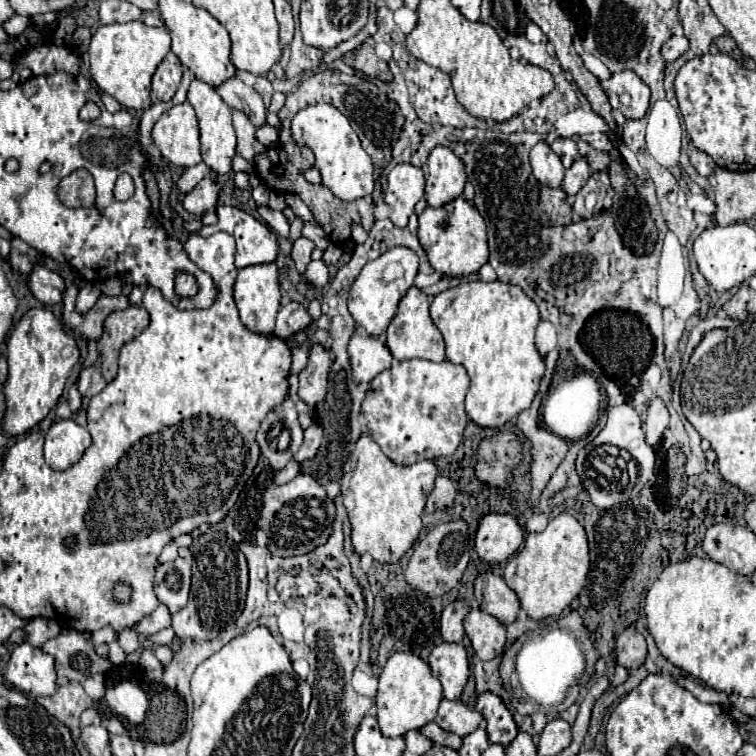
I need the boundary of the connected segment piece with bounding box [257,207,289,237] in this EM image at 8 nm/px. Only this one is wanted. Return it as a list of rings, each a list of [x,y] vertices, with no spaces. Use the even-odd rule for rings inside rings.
[[[257,207],[257,211],[275,233],[279,233],[283,237],[289,237],[289,221],[281,211],[273,211],[269,207]]]

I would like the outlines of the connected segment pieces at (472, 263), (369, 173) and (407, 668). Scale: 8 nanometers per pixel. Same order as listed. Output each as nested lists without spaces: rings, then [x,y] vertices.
[[[457,197],[443,207],[427,207],[419,215],[419,241],[429,255],[429,263],[445,277],[463,277],[479,271],[489,257],[487,225],[473,203]]]
[[[311,105],[301,109],[291,123],[293,139],[299,145],[307,145],[315,153],[315,167],[323,177],[323,185],[339,199],[353,201],[373,191],[373,163],[363,151],[357,133],[351,129],[347,117],[333,105]]]
[[[403,651],[393,653],[379,675],[379,691],[375,697],[381,733],[385,737],[399,737],[405,735],[409,729],[421,729],[423,725],[435,719],[441,699],[443,699],[441,681],[433,677],[431,667],[421,657],[403,655]]]

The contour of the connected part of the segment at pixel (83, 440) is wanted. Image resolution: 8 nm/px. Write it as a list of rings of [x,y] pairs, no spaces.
[[[59,419],[45,435],[45,461],[51,469],[69,469],[89,449],[91,435],[73,419]]]

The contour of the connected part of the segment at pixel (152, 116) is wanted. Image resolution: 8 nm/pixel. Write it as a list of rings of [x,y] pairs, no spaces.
[[[155,103],[155,105],[151,105],[143,115],[141,115],[141,145],[143,147],[149,147],[149,143],[151,143],[151,129],[153,129],[153,125],[155,125],[155,121],[161,117],[161,113],[163,111],[167,111],[167,109],[171,109],[173,107],[173,103]]]

